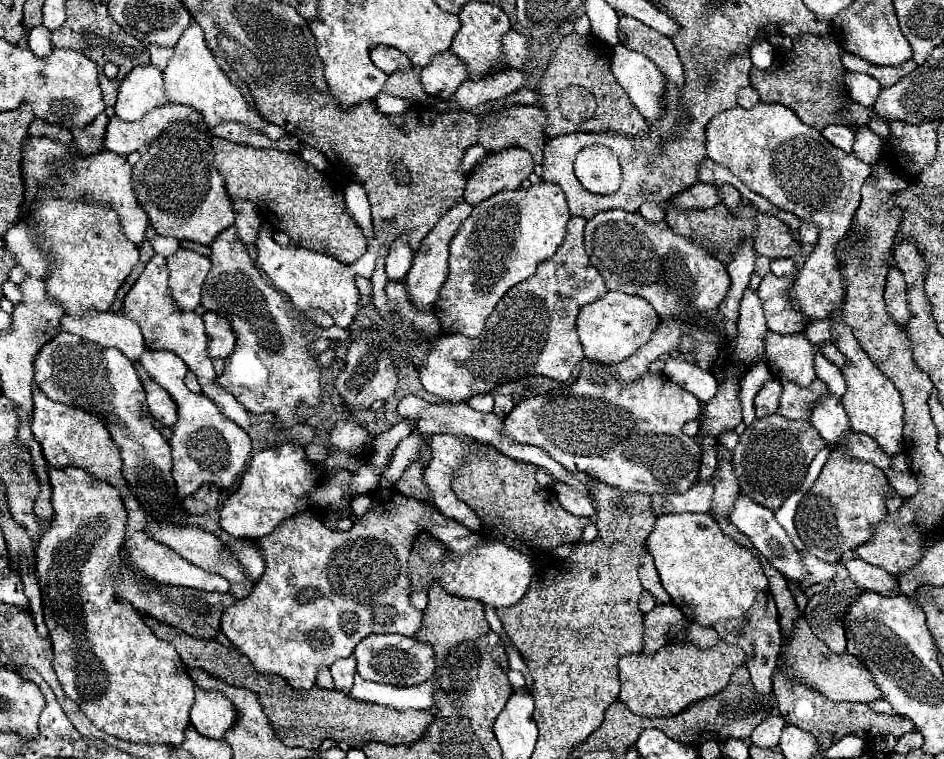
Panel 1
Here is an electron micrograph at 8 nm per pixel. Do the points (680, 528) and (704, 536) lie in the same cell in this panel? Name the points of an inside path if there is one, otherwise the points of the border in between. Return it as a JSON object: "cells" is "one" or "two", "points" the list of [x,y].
{"cells":"one","points":[[688,524],[702,538]]}

